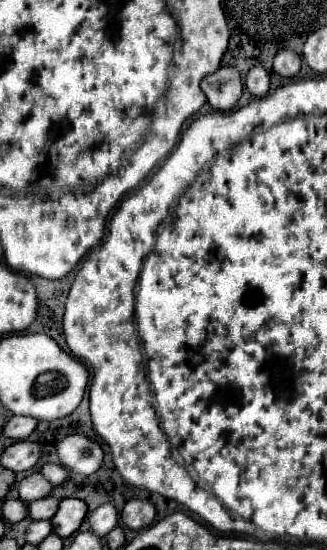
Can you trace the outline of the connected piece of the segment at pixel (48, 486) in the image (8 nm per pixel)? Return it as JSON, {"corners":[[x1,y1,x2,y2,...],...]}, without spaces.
{"corners":[[32,473,28,477,24,477,18,485,18,493,20,493,20,499,30,503,30,501,36,501,36,499,42,499,42,497,48,497,52,493,52,483,42,477,40,473]]}

